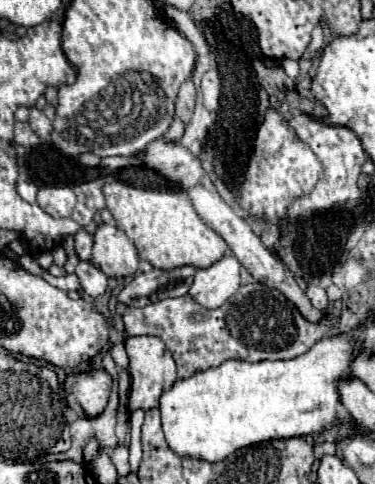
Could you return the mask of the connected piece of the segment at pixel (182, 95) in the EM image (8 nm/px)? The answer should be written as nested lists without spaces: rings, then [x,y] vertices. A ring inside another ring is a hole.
[[[185,80],[179,88],[179,94],[177,94],[175,114],[183,122],[189,122],[189,118],[193,114],[193,106],[195,106],[195,86],[193,86],[193,80]]]

